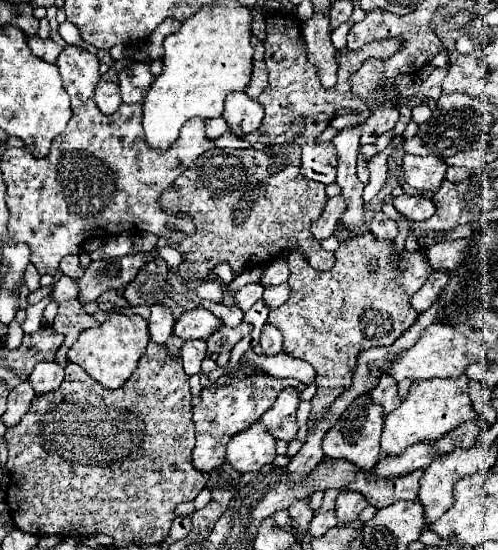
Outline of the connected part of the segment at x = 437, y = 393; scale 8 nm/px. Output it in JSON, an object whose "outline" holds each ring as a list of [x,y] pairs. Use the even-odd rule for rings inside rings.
{"outline":[[[465,375],[457,379],[413,381],[407,399],[403,399],[403,403],[385,417],[381,451],[387,455],[401,455],[407,447],[421,441],[439,439],[457,425],[461,425],[461,421],[469,421],[475,415],[477,413],[469,399],[469,379]]]}

